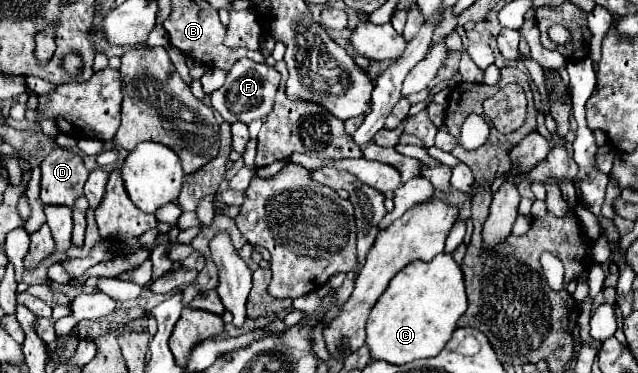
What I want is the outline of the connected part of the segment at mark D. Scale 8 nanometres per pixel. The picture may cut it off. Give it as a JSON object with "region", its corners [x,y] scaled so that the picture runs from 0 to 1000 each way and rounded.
{"region":[[[88,397],[66,429],[63,536],[69,547],[113,552],[129,525],[138,456],[122,413],[113,402]]]}

